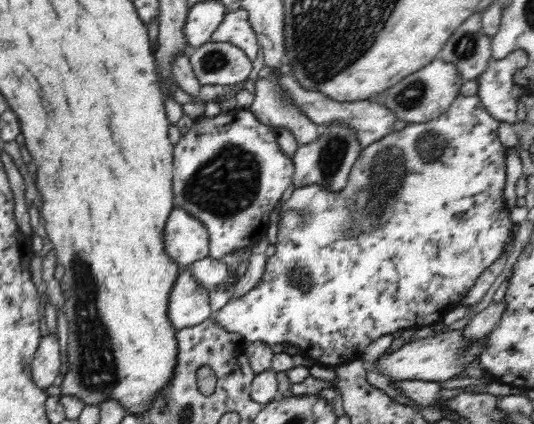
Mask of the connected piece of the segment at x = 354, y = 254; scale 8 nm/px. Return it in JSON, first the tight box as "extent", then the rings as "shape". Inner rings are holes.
{"extent":[210,94,516,367],"shape":[[[473,94],[472,96],[457,96],[451,105],[447,108],[446,113],[443,113],[437,119],[429,121],[427,123],[413,123],[407,124],[405,127],[398,131],[389,132],[385,137],[371,143],[371,145],[365,147],[361,150],[354,166],[351,168],[349,181],[347,187],[341,191],[341,193],[329,193],[325,191],[320,185],[307,185],[301,189],[293,190],[289,199],[282,204],[280,213],[278,215],[278,232],[277,232],[277,241],[274,244],[276,247],[275,254],[267,259],[267,263],[264,269],[264,274],[261,279],[257,282],[257,285],[243,297],[239,299],[233,299],[227,302],[223,307],[218,311],[211,313],[210,318],[211,322],[215,325],[219,325],[219,328],[225,330],[227,333],[238,334],[243,338],[244,341],[248,342],[265,342],[271,345],[275,343],[282,343],[287,345],[295,345],[299,350],[299,355],[303,355],[307,358],[316,360],[316,363],[323,366],[337,367],[342,366],[345,363],[349,363],[353,360],[361,358],[361,352],[374,340],[377,338],[395,333],[399,330],[418,330],[423,332],[428,326],[433,323],[443,321],[447,311],[455,308],[456,306],[461,305],[463,296],[470,290],[470,287],[474,284],[474,281],[478,278],[479,274],[482,274],[488,267],[491,267],[495,261],[501,259],[501,255],[507,251],[507,247],[516,240],[514,223],[511,222],[509,218],[509,212],[507,211],[507,206],[503,201],[503,184],[505,183],[505,151],[506,147],[499,140],[499,124],[497,120],[491,118],[487,111],[483,109],[480,99]]]}

